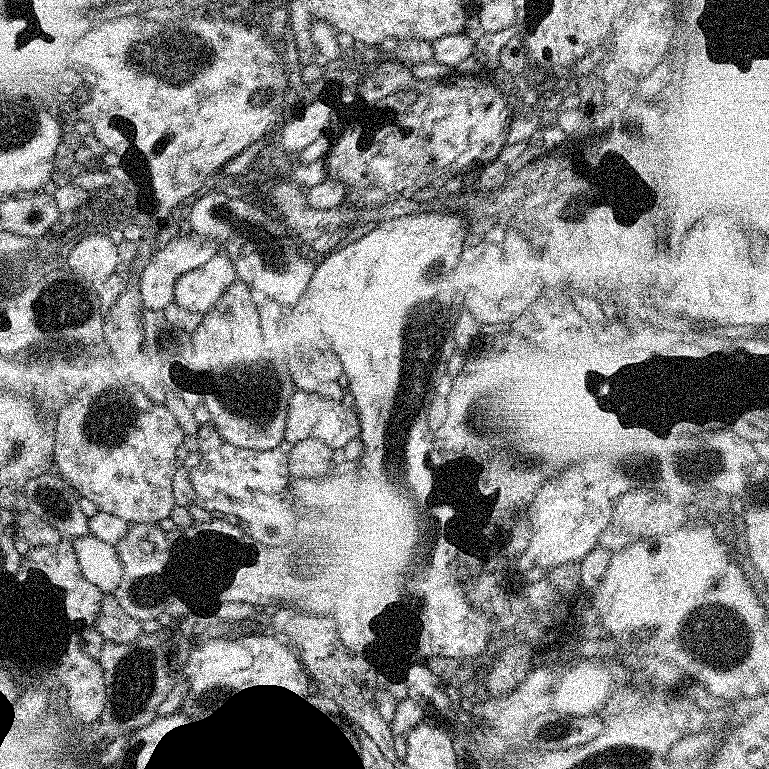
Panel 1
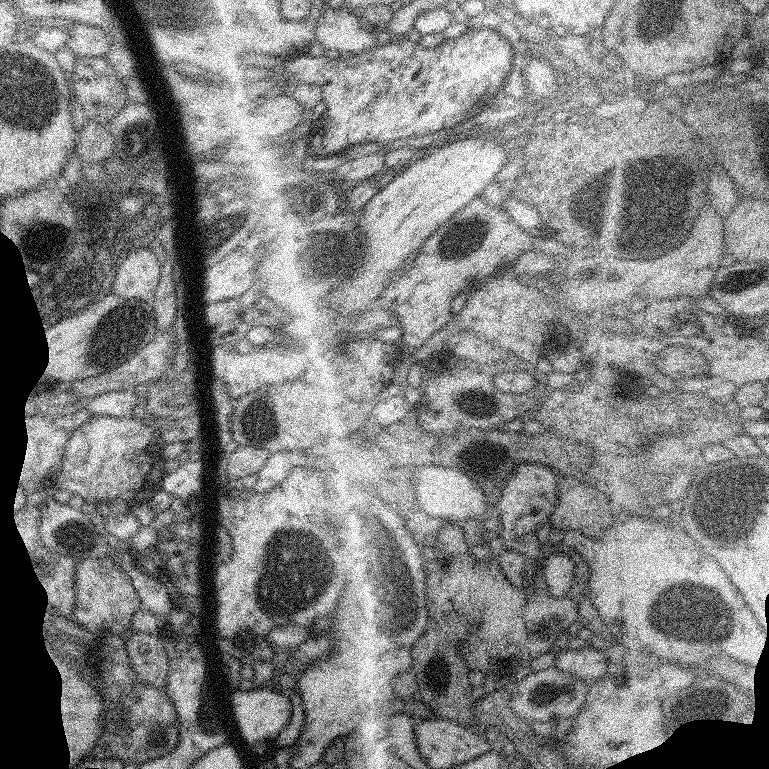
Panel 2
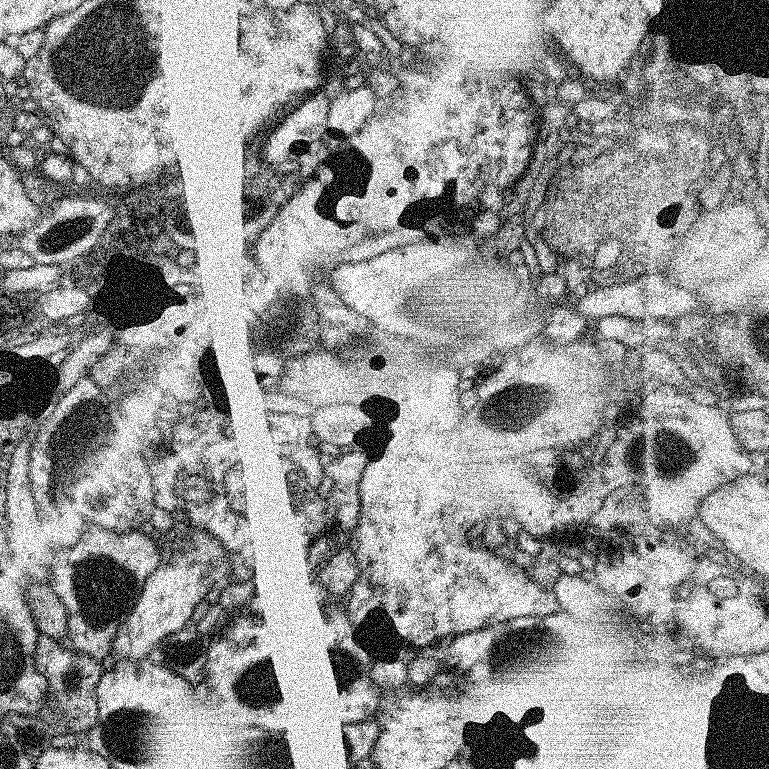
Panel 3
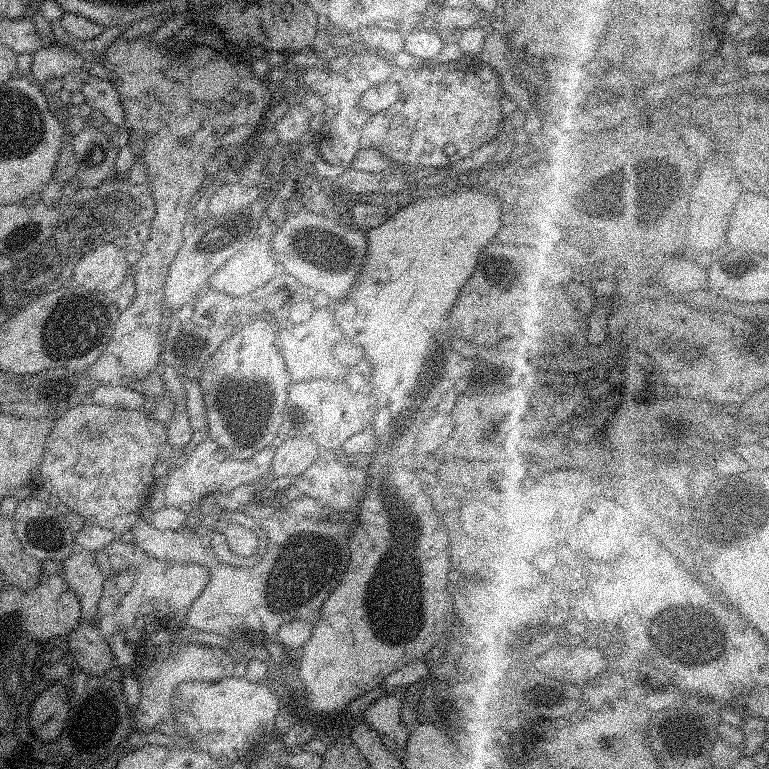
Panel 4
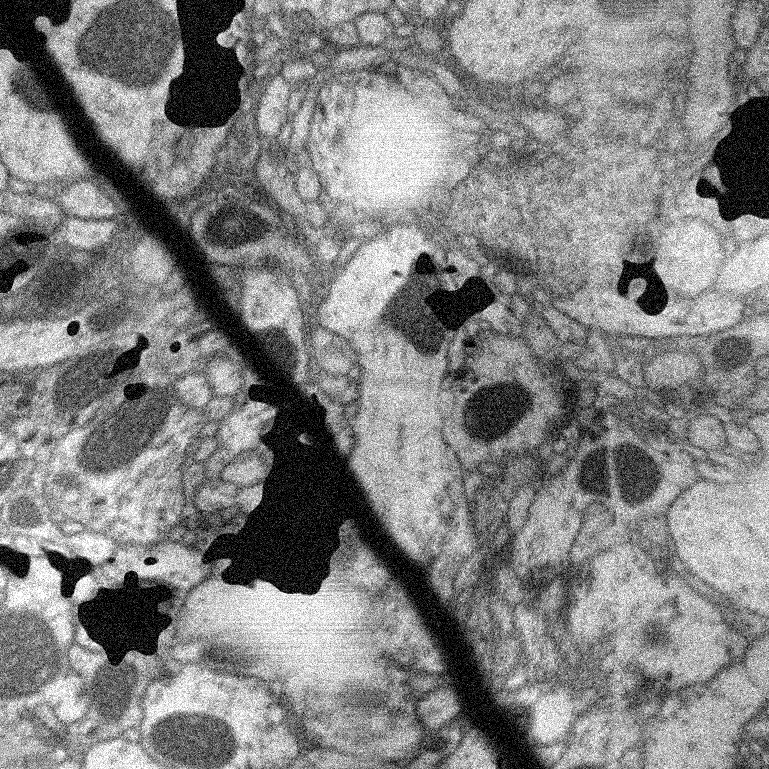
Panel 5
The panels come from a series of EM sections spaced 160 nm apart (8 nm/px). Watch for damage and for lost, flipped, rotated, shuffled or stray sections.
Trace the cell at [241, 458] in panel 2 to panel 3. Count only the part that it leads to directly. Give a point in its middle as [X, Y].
[338, 425]

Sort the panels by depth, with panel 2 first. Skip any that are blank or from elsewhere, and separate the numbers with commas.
2, 4, 1, 5, 3

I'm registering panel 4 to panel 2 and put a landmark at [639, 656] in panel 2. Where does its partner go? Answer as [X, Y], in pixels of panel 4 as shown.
[640, 666]

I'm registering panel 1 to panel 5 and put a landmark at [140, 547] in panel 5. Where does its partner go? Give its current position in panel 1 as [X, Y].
[149, 538]

